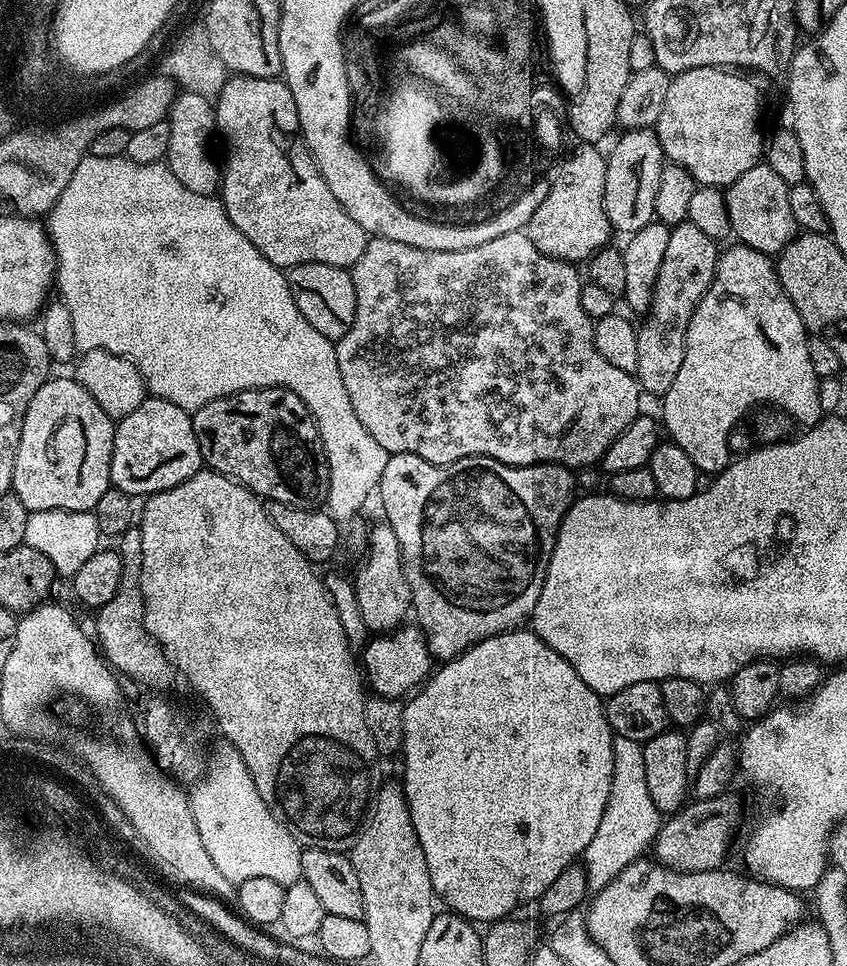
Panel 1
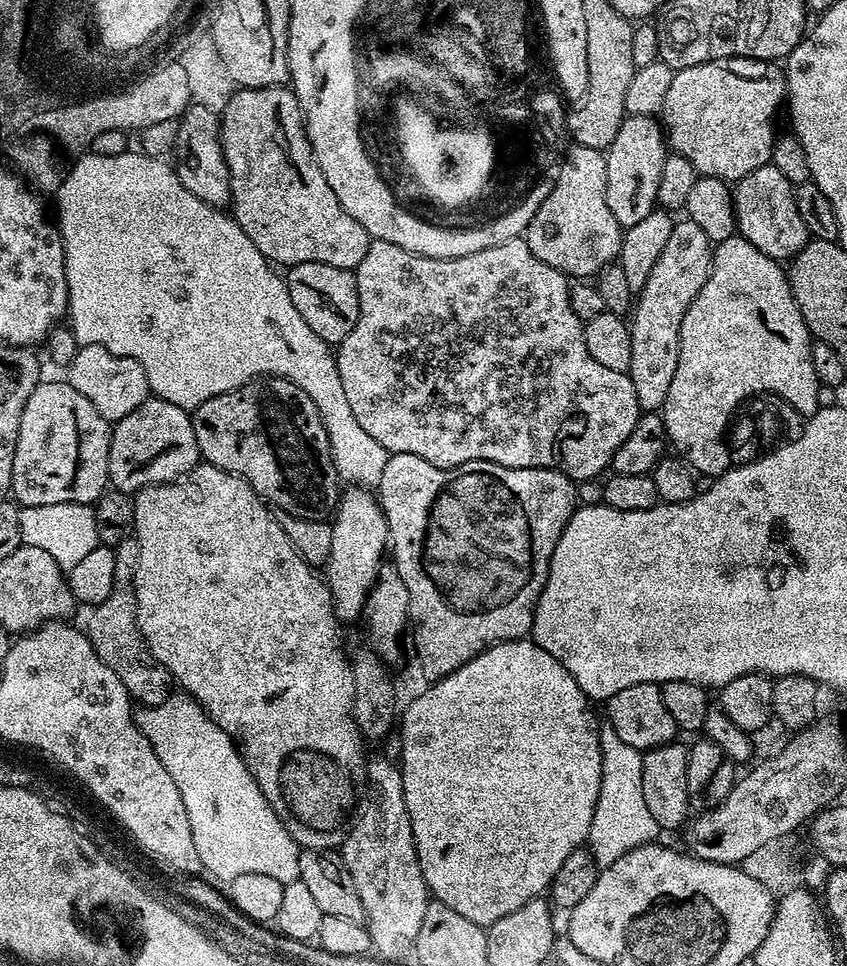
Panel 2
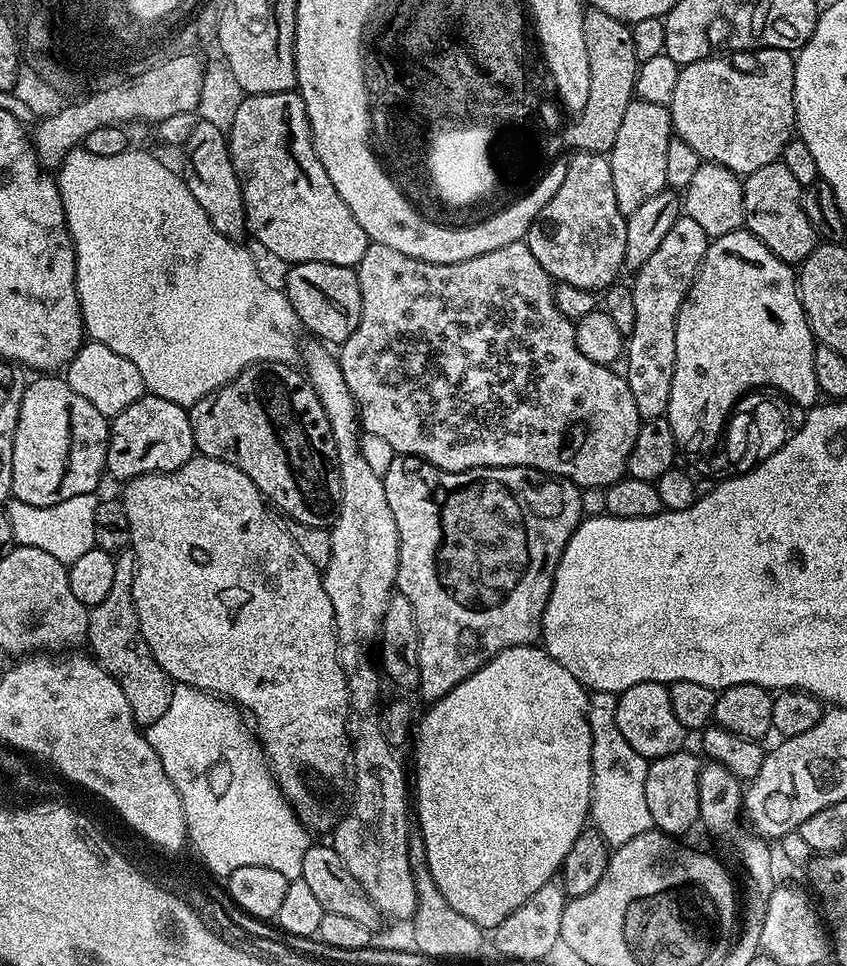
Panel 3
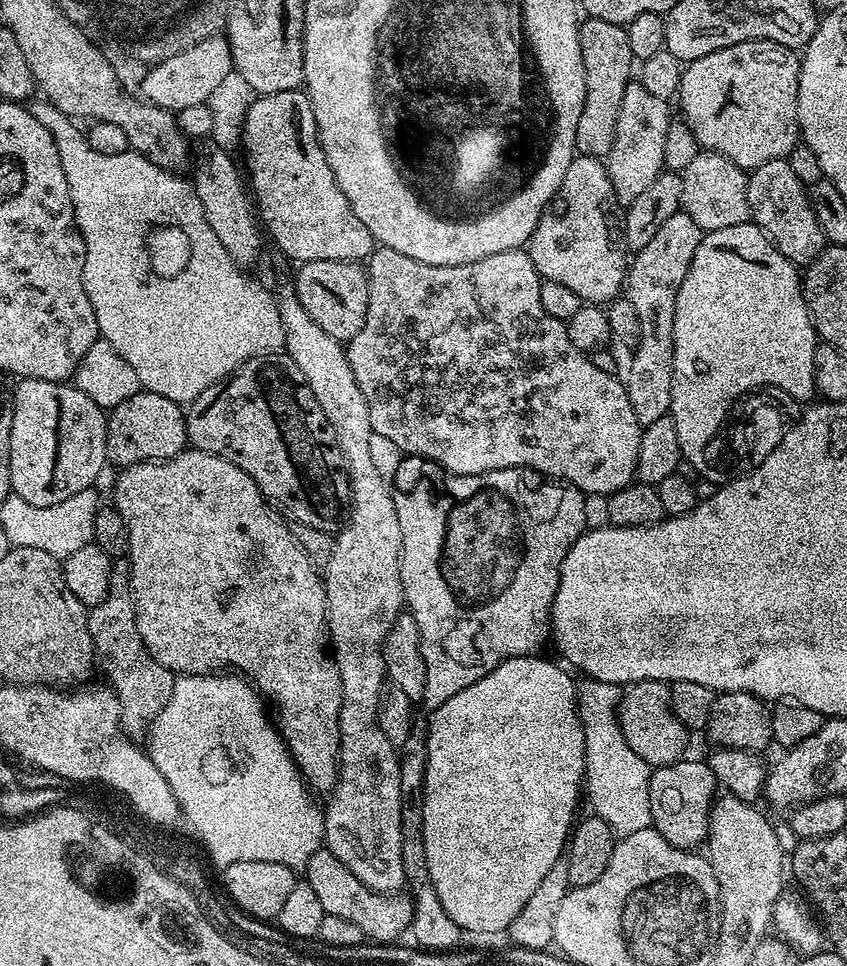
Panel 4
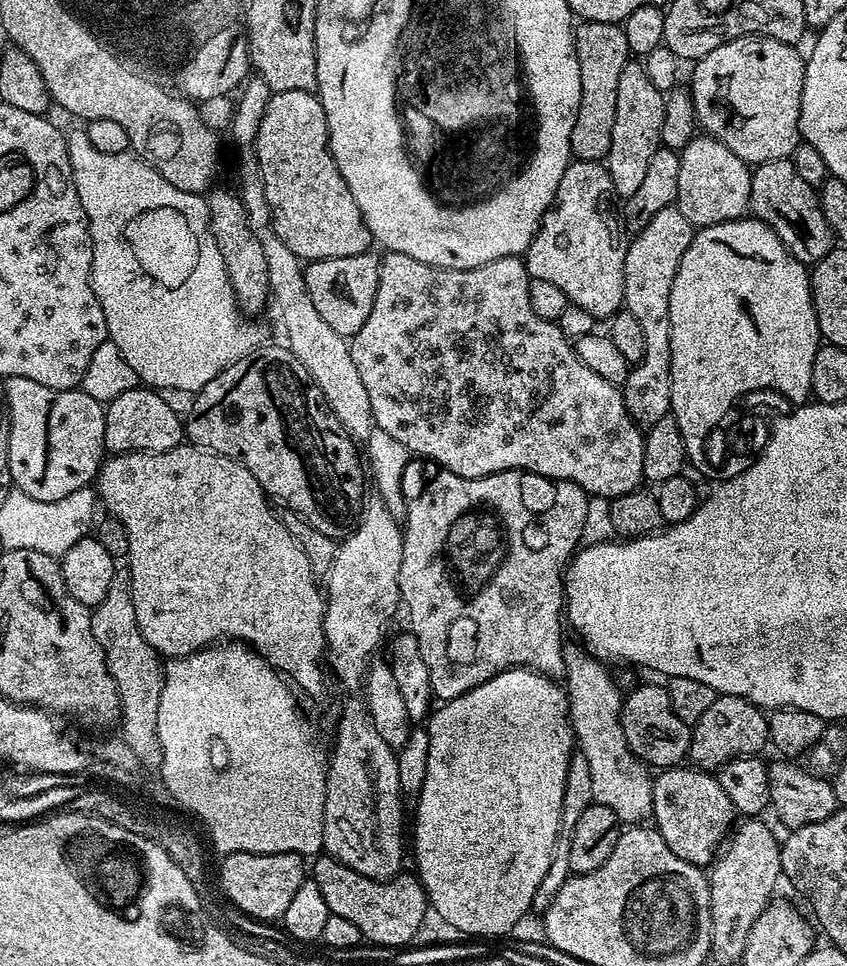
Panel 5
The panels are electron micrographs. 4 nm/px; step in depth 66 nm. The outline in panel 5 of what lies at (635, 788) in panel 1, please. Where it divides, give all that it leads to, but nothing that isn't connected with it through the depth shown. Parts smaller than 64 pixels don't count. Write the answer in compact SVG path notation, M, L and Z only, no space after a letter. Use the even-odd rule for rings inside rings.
M568 642L564 645L564 674L563 687L568 694L568 721L572 724L572 734L578 754L586 758L590 766L590 779L594 785L594 801L602 806L610 806L614 814L625 825L632 826L643 816L647 817L652 811L652 781L648 776L649 769L641 761L633 756L626 742L626 734L622 734L622 722L620 721L620 706L622 692L616 689L611 676L604 668L601 661L595 660L579 642Z

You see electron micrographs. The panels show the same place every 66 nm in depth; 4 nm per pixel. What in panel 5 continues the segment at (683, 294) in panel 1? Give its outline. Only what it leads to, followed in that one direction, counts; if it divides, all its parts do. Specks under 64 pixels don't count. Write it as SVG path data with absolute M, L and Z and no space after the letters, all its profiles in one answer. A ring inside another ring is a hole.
M675 206L658 210L654 218L646 224L641 232L635 233L629 239L626 250L626 266L624 267L624 302L623 307L642 326L642 338L646 338L646 354L629 371L628 377L622 385L626 410L632 415L633 420L641 429L652 427L658 418L669 415L672 411L672 399L670 398L670 286L674 286L674 274L678 274L678 262L682 260L682 254L686 252L686 246L690 246L694 235L694 225L688 221L686 214Z

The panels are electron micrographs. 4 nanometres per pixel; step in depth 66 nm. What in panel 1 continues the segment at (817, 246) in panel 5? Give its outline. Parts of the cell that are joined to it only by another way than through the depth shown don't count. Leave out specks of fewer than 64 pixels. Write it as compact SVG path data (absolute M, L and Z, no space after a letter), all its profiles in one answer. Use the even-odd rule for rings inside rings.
M766 163L755 164L742 178L728 185L724 192L726 214L730 214L731 235L739 243L766 254L769 258L779 256L780 252L798 234L794 214L790 211L790 194L786 182L770 170Z

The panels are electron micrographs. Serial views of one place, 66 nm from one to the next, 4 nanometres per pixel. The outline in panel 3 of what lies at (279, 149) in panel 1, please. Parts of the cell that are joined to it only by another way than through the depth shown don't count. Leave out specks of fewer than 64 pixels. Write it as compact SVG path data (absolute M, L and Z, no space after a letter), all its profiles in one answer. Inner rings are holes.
M299 91L245 95L226 135L232 165L244 187L244 223L250 236L252 232L253 238L270 255L285 260L288 266L302 262L330 262L334 266L355 268L362 254L366 254L370 241L366 230L358 226L358 218L350 214L350 206L342 202L342 194L334 190L330 174L326 174L322 162L318 162L306 106Z

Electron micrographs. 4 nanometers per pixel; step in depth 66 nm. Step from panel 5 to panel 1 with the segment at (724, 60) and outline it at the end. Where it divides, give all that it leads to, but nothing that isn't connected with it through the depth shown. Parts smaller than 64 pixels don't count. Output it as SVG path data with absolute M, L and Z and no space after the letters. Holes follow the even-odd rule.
M702 66L694 70L675 73L668 81L666 102L654 131L665 157L684 168L697 185L705 188L727 189L746 170L761 163L766 147L765 133L760 133L760 92L744 74L719 66Z

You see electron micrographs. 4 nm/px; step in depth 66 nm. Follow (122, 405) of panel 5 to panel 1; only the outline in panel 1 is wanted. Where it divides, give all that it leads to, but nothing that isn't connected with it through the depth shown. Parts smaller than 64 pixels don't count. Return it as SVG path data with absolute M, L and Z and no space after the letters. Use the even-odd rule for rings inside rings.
M147 398L136 410L117 419L115 425L111 487L133 498L147 498L178 486L201 471L200 447L198 438L194 438L192 417L174 406L174 402Z

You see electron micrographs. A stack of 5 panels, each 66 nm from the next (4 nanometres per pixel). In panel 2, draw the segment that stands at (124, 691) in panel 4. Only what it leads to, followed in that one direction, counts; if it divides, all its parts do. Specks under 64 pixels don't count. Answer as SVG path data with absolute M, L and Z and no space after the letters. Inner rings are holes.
M127 538L114 548L114 590L110 590L110 598L106 602L95 605L88 616L86 635L94 646L98 658L122 678L122 686L126 686L128 695L140 706L155 706L164 703L170 695L170 677L168 671L155 660L138 630L136 621L136 595L134 594L134 574L136 559L140 557L140 547L135 538Z

